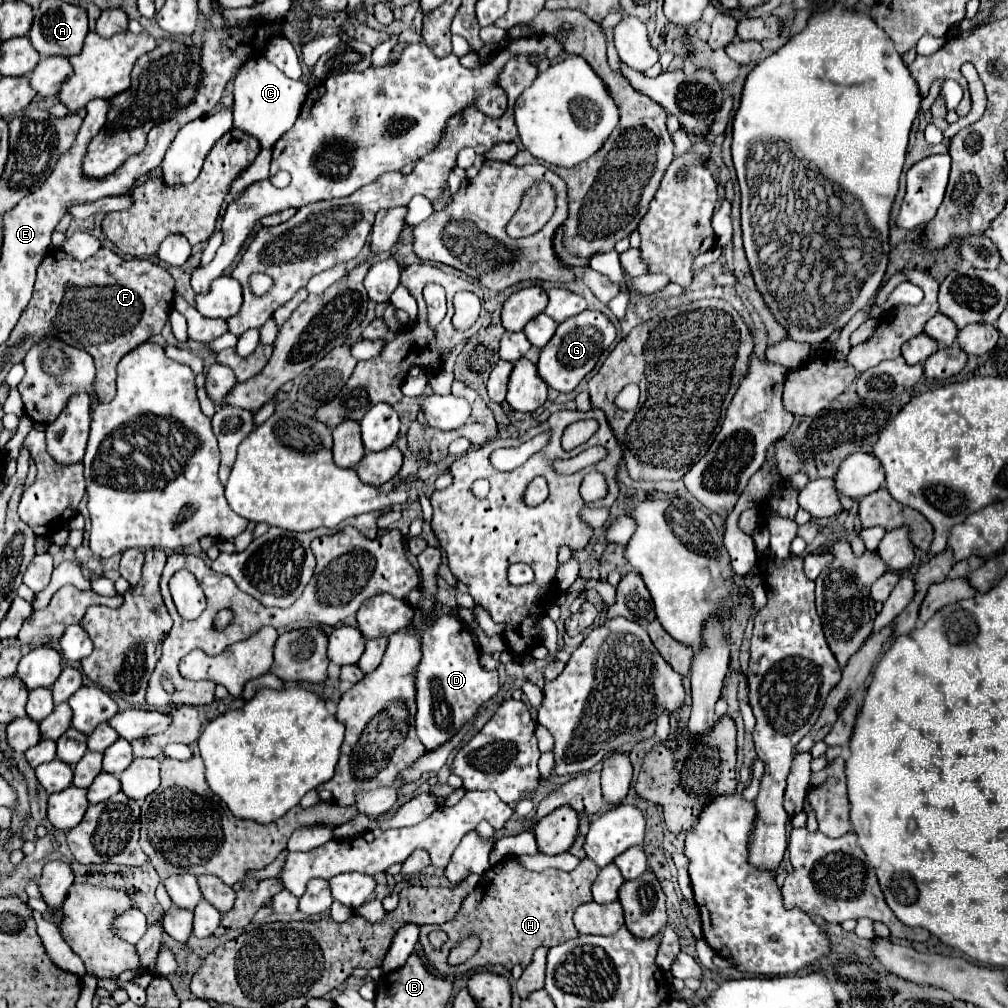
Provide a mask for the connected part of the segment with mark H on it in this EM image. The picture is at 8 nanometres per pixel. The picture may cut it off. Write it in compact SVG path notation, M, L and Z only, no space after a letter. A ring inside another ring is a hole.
M509 856L503 862L491 866L481 876L477 890L463 900L459 914L451 922L445 922L441 926L421 928L419 940L423 944L423 950L441 974L457 974L491 964L503 964L507 968L521 964L525 968L529 966L533 950L537 946L551 948L579 936L573 924L573 914L577 906L593 900L591 886L597 878L597 872L599 868L589 858L583 858L573 872L563 872L555 868L543 872L531 872L531 870L523 870L523 866L519 866L519 860L515 856ZM439 928L447 932L449 940L441 948L433 948L429 942L429 932ZM467 934L477 934L481 938L479 952L469 962L463 962L459 966L447 964L451 946L461 938L465 938Z

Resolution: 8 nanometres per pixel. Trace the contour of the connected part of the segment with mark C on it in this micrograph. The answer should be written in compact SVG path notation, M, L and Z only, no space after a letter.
M265 56L253 58L235 76L233 126L255 136L261 142L261 148L273 148L275 142L295 124L307 92L309 88L303 82L283 76L283 72L269 64Z

